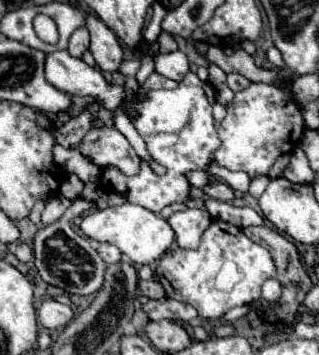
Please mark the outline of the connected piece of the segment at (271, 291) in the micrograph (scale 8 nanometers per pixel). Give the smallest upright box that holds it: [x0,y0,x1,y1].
[261,278,281,300]

